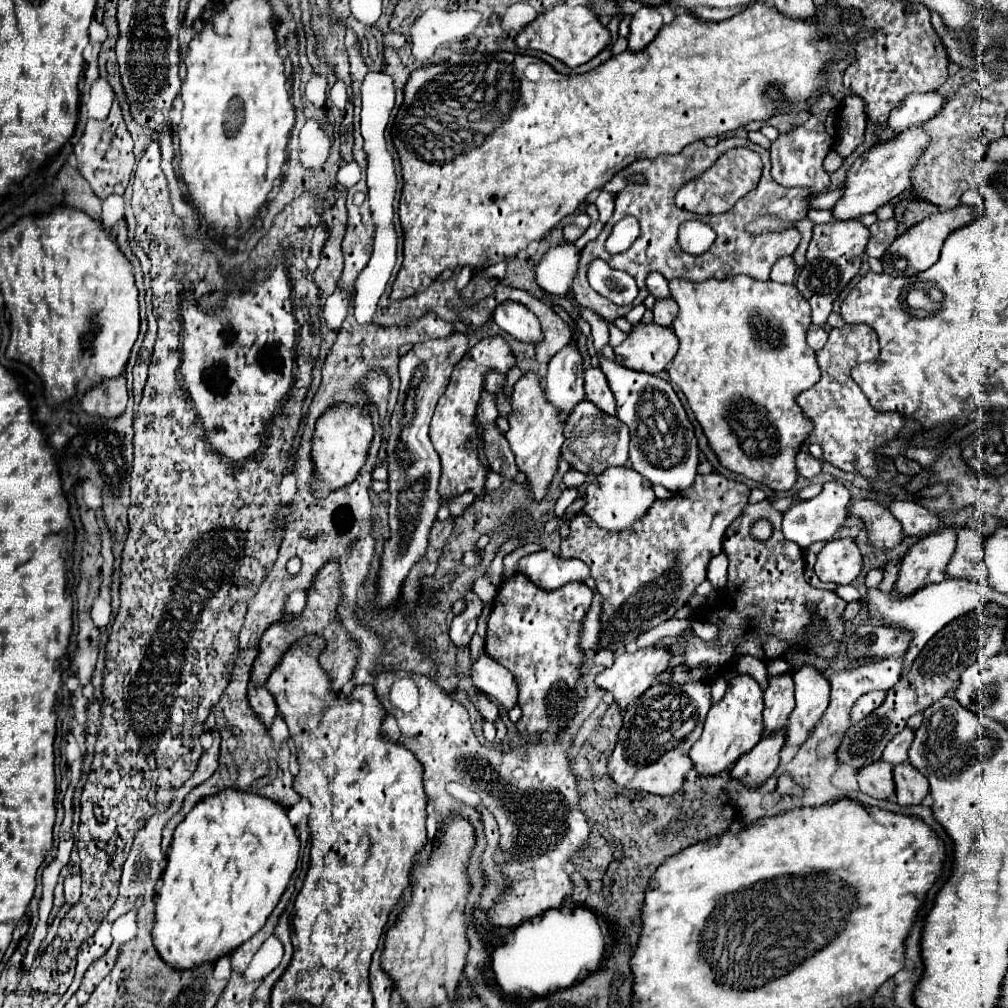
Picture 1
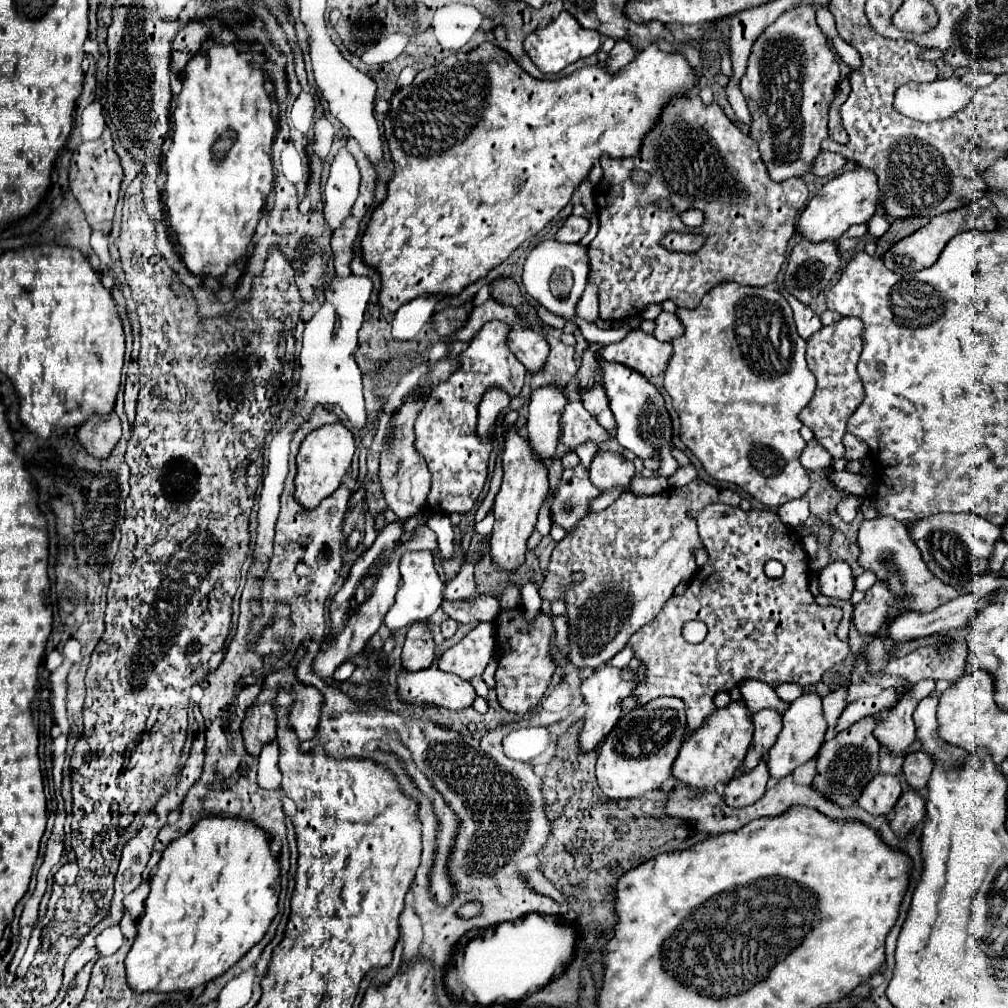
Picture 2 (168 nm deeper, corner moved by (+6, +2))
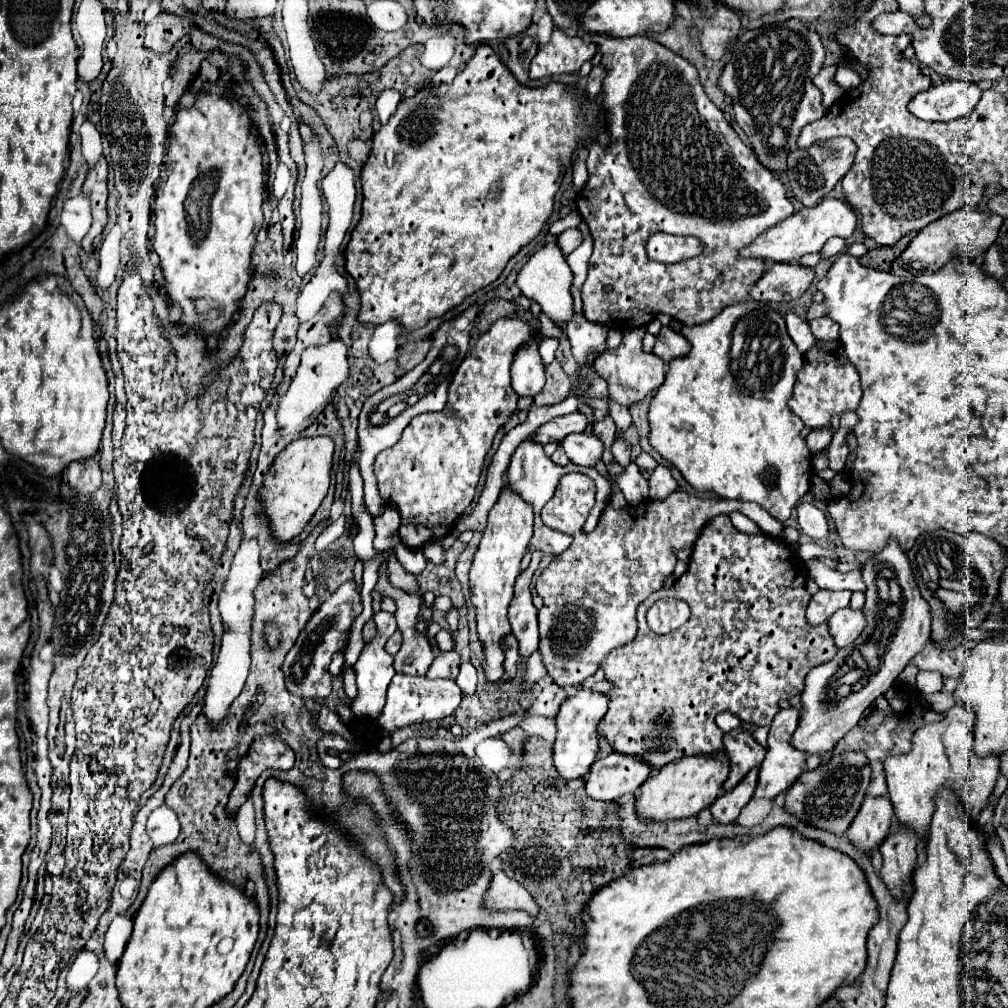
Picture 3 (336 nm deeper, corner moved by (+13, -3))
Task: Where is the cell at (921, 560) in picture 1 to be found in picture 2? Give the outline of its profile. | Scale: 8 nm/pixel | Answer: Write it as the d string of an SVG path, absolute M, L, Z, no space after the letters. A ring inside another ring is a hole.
M877 581L867 593L861 603L853 609L853 625L859 633L873 635L881 629L887 613L893 609L895 599L887 589L885 581Z

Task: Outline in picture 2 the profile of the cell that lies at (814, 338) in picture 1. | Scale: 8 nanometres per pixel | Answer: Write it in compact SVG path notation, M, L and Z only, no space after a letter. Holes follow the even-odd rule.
M787 295L787 301L793 309L793 315L795 315L795 325L797 325L797 333L803 337L803 339L809 339L815 331L821 329L821 321L819 317L813 313L813 309L809 305L803 305L799 303L795 297Z

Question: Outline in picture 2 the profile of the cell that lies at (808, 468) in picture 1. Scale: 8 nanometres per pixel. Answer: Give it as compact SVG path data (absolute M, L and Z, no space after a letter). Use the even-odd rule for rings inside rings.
M811 439L801 455L801 463L807 471L821 471L821 469L827 469L831 465L831 455L827 453L827 449L817 441L817 439Z

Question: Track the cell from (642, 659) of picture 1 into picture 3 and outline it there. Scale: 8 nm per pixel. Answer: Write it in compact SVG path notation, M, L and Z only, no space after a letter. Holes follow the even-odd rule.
M580 688L572 698L564 700L556 716L558 734L554 740L554 766L566 780L584 778L598 754L598 724L608 710L608 696L590 688Z

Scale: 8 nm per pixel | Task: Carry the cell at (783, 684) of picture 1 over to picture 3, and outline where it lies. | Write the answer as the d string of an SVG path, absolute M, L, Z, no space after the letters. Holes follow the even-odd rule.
M738 726L736 732L724 734L724 750L730 758L730 776L724 782L724 790L732 790L754 766L760 766L766 756L766 748L760 746L752 732L742 726Z

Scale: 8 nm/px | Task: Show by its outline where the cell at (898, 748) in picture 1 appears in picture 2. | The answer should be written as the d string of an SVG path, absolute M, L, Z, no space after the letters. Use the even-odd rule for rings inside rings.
M923 679L913 685L913 695L903 695L897 705L883 715L883 719L873 729L873 735L891 751L905 751L915 741L915 725L913 725L913 709L917 703L927 697L935 689L933 679Z

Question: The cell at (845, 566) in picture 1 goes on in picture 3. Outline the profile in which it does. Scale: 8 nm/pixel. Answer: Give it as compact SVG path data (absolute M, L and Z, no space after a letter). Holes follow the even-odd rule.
M818 590L808 604L808 612L806 618L810 624L822 624L826 622L836 610L846 608L850 604L850 590Z

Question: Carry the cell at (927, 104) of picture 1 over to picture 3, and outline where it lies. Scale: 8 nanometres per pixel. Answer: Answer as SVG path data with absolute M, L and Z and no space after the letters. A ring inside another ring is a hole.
M944 80L918 92L908 102L908 112L928 122L950 122L968 116L976 108L980 96L982 90L976 82Z

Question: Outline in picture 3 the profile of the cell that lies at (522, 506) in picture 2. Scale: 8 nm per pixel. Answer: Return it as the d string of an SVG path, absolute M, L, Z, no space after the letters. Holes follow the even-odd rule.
M506 484L498 496L498 502L488 514L486 532L472 560L472 568L470 568L470 594L472 596L470 598L472 598L472 604L476 606L478 634L486 648L484 670L486 670L488 682L496 682L504 674L504 668L502 668L504 652L500 648L500 640L510 632L506 612L514 596L514 580L520 574L520 560L524 552L528 550L528 542L532 538L532 520L534 520L532 506Z

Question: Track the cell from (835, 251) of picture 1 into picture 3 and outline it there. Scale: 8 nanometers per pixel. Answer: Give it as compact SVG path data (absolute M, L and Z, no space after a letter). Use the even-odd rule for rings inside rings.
M774 262L752 286L750 298L758 302L790 302L794 298L804 296L814 278L816 272L804 264Z

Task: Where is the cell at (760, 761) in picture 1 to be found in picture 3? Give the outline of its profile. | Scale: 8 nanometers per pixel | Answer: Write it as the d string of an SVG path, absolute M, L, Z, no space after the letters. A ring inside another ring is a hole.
M752 768L752 772L730 792L724 792L722 796L716 798L716 802L710 806L710 812L714 816L714 820L728 824L734 822L740 814L740 810L750 802L750 798L754 796L758 784L758 768Z

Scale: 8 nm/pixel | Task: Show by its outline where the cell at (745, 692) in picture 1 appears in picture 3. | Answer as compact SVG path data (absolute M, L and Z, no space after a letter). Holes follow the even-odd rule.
M718 750L716 754L700 754L700 756L688 756L682 760L676 760L672 764L666 764L658 770L658 774L650 776L636 798L636 808L640 818L650 820L676 820L676 818L690 818L696 816L702 808L710 806L720 790L724 780L728 778L728 756L724 750Z

